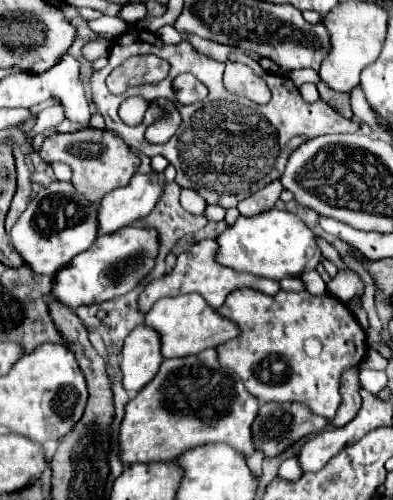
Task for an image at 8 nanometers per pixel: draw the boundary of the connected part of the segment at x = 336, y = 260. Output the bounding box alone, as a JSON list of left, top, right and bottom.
[315,236,347,270]

